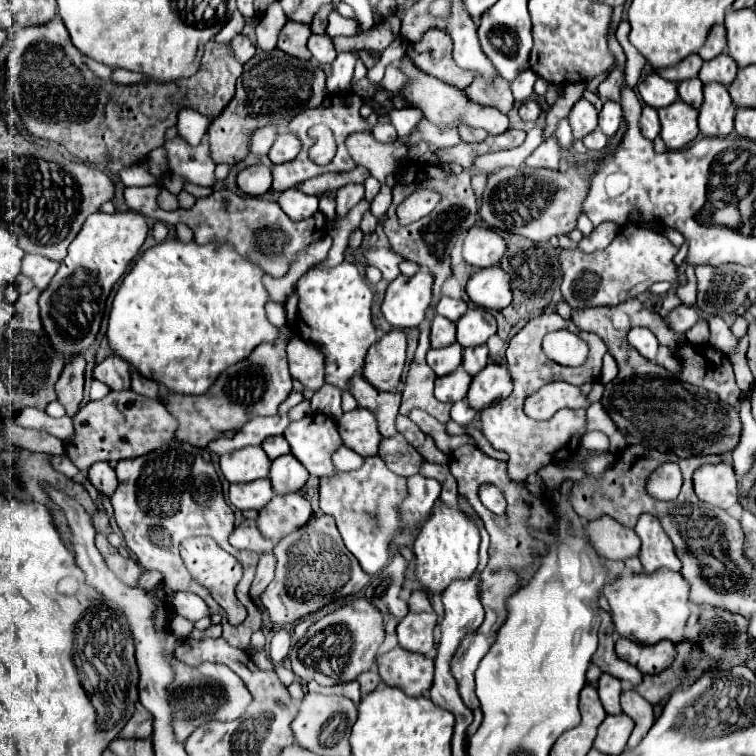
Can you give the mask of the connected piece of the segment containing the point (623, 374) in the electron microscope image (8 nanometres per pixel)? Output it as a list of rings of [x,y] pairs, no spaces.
[[[636,298],[626,300],[618,306],[602,306],[602,308],[590,308],[590,310],[584,308],[582,312],[572,312],[572,322],[580,330],[590,330],[590,332],[598,334],[604,340],[604,344],[608,346],[608,352],[616,358],[618,368],[620,368],[618,376],[604,386],[604,396],[600,400],[602,406],[606,408],[606,412],[610,414],[614,424],[622,430],[622,434],[626,436],[628,446],[642,446],[646,450],[676,454],[678,458],[732,452],[738,446],[740,434],[742,434],[742,422],[738,416],[738,408],[724,404],[714,392],[696,388],[696,386],[684,382],[682,378],[674,378],[674,374],[662,366],[646,366],[646,364],[654,364],[654,362],[646,360],[644,356],[638,356],[638,352],[634,352],[634,348],[630,348],[630,344],[626,340],[626,334],[630,332],[630,328],[650,326],[650,324],[654,324],[654,322],[650,322],[654,318],[662,320],[658,314],[654,314],[646,306],[642,306]]]

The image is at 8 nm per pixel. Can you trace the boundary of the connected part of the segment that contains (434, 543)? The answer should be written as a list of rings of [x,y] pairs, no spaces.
[[[440,500],[432,508],[432,516],[424,522],[414,540],[416,578],[430,594],[442,594],[454,580],[468,580],[478,566],[480,534],[478,528],[458,510],[444,506]]]

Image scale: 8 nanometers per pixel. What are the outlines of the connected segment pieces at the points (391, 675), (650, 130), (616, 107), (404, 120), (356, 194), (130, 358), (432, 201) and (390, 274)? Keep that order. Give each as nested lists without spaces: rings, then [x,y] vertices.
[[[396,646],[394,650],[378,656],[378,672],[384,684],[398,686],[408,696],[420,696],[432,686],[434,660]]]
[[[644,106],[642,116],[640,116],[640,130],[642,130],[642,136],[646,136],[648,140],[654,140],[660,134],[660,120],[654,108]]]
[[[606,100],[602,110],[600,110],[600,116],[598,116],[600,130],[610,138],[610,136],[614,136],[618,132],[620,122],[622,122],[622,106],[620,106],[620,102]]]
[[[374,104],[374,112],[386,114],[386,116],[390,118],[392,126],[394,126],[396,132],[398,132],[398,140],[400,140],[402,144],[406,144],[408,148],[414,148],[414,146],[416,146],[416,144],[408,142],[408,138],[410,138],[410,132],[414,130],[414,126],[424,118],[422,112],[418,112],[418,108],[400,108],[400,110],[394,108],[392,112],[382,112],[380,106]]]
[[[348,184],[348,186],[342,186],[338,192],[336,192],[336,222],[340,222],[360,200],[364,198],[364,186],[362,184]]]
[[[180,240],[156,244],[138,258],[114,296],[106,332],[108,344],[114,354],[122,356],[142,376],[164,384],[172,392],[206,392],[220,372],[224,372],[230,364],[250,356],[258,344],[274,338],[289,342],[295,336],[290,328],[274,328],[268,322],[264,306],[270,298],[262,286],[262,276],[262,268],[244,256],[238,256],[230,244],[210,242],[198,246],[196,242],[186,244]]]
[[[420,188],[412,192],[396,210],[398,222],[412,224],[414,220],[420,220],[422,216],[430,214],[438,206],[438,192],[434,188]]]
[[[368,248],[358,254],[358,260],[362,266],[376,266],[388,282],[400,274],[398,264],[402,262],[402,256],[396,256],[390,248]]]

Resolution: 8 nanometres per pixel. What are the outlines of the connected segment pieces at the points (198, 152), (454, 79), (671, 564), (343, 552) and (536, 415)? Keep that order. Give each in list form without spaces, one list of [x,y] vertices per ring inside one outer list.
[[[180,136],[174,140],[166,140],[162,144],[166,150],[170,174],[182,176],[186,182],[198,184],[198,186],[214,186],[214,160],[210,156],[210,144],[208,140],[202,140],[198,146],[186,144]]]
[[[434,28],[428,30],[420,42],[408,46],[406,54],[410,56],[414,66],[418,66],[418,70],[422,70],[450,86],[466,90],[474,80],[472,72],[466,72],[454,64],[452,40],[442,30],[440,32]]]
[[[642,514],[634,530],[642,540],[640,562],[644,566],[644,572],[650,574],[660,568],[680,570],[680,560],[674,554],[674,546],[670,542],[670,538],[666,536],[666,532],[662,530],[656,516]]]
[[[314,516],[302,528],[282,538],[274,546],[274,554],[278,562],[276,578],[260,594],[260,600],[278,628],[288,628],[296,620],[306,618],[308,614],[314,614],[340,598],[358,594],[370,582],[370,576],[344,546],[332,516]]]
[[[550,382],[550,384],[542,386],[536,394],[526,398],[524,412],[532,420],[548,420],[548,418],[552,418],[562,408],[572,408],[574,410],[574,408],[588,408],[588,406],[590,406],[588,394],[582,394],[582,388],[578,388],[574,384],[566,384],[566,382]]]

